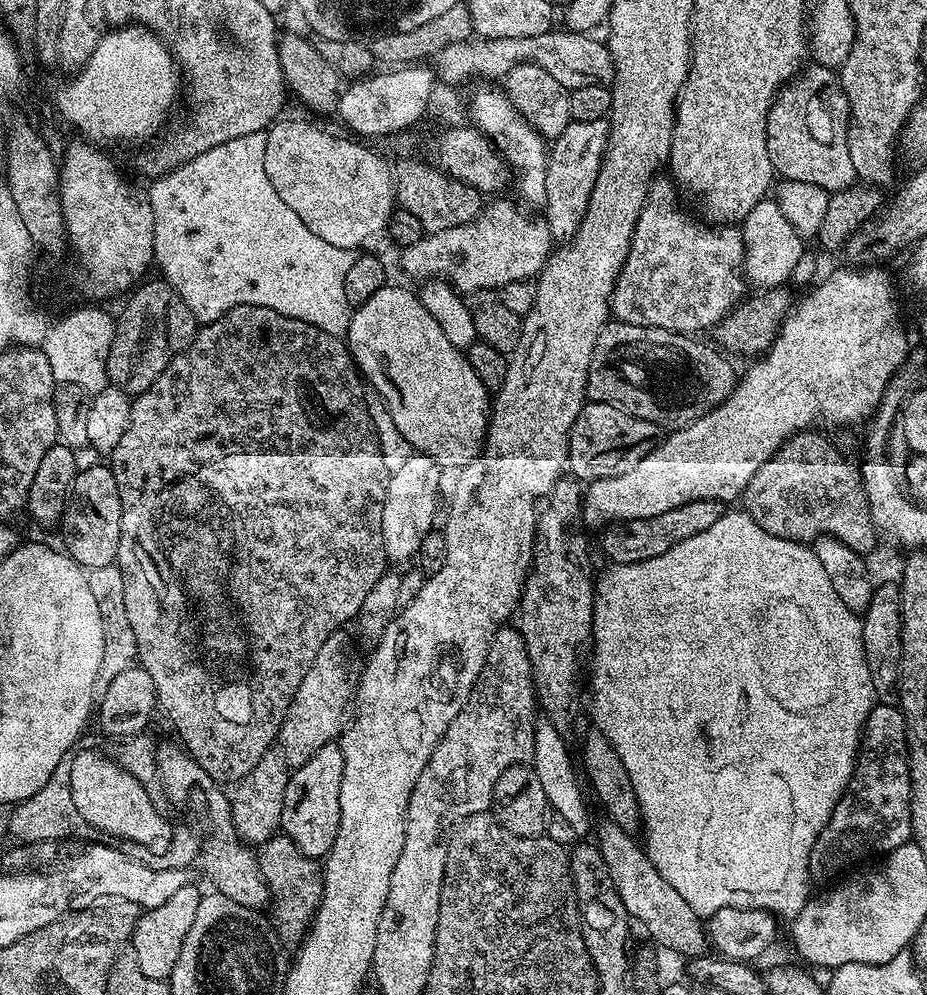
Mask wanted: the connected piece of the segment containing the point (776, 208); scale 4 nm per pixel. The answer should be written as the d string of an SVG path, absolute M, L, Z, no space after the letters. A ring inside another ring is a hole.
M765 198L746 214L742 221L744 233L744 266L743 275L752 280L761 289L767 290L787 285L788 279L796 272L800 259L804 256L805 237L796 232L794 225L787 220L786 214L775 199Z

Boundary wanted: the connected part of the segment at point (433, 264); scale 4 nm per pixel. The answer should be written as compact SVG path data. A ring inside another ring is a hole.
M496 200L468 224L425 235L414 246L403 249L399 253L400 268L420 281L427 272L436 272L432 274L443 278L457 292L469 294L475 288L499 290L515 280L533 279L543 269L553 248L547 219L531 220L510 201Z

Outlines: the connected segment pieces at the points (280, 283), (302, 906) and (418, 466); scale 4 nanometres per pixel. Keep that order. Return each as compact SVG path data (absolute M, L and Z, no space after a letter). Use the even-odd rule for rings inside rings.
M267 131L246 134L244 137L234 138L232 141L214 146L212 150L208 150L204 154L198 154L196 158L187 161L180 168L155 177L154 180L157 180L149 188L146 188L150 210L154 210L152 259L155 267L160 267L161 273L159 272L159 275L180 295L180 301L184 303L185 309L189 313L192 311L193 317L191 316L191 319L193 321L195 321L194 319L200 320L196 322L201 325L222 318L222 314L226 314L226 310L230 310L234 306L249 304L250 306L266 306L270 310L276 310L278 314L283 316L313 324L318 326L318 330L326 330L326 334L331 336L347 337L348 324L352 321L354 308L353 305L346 302L344 282L346 280L346 270L350 270L350 266L356 261L357 253L350 248L339 248L338 246L330 246L330 242L322 242L322 238L318 238L318 234L311 232L302 222L302 218L298 218L298 214L294 214L294 210L290 210L290 206L286 206L286 202L282 202L282 198L278 198L278 190L274 190L264 165L266 162L267 141Z
M277 834L259 849L258 859L262 878L268 887L271 923L277 936L285 945L299 945L303 941L308 925L312 923L312 915L320 905L320 896L324 892L322 868L311 856L303 856L296 849L296 844L286 835Z
M411 454L391 469L382 506L382 542L389 561L408 560L419 553L422 538L433 531L436 520L436 495L440 492L442 469L430 456Z

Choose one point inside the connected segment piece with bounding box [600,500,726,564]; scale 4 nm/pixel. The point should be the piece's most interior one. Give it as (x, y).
(626, 541)

